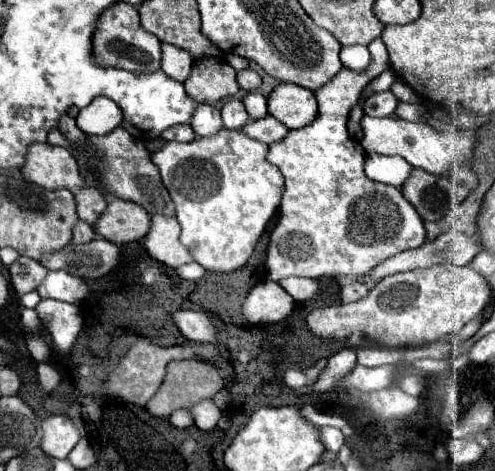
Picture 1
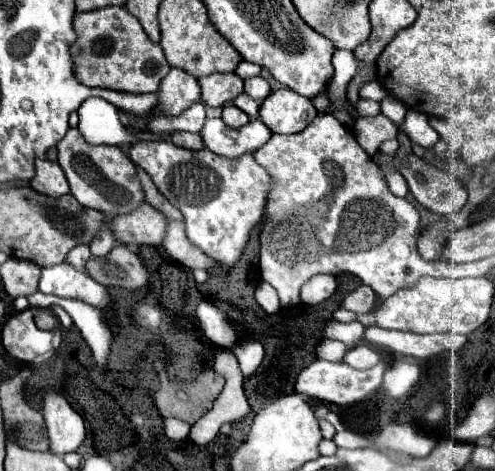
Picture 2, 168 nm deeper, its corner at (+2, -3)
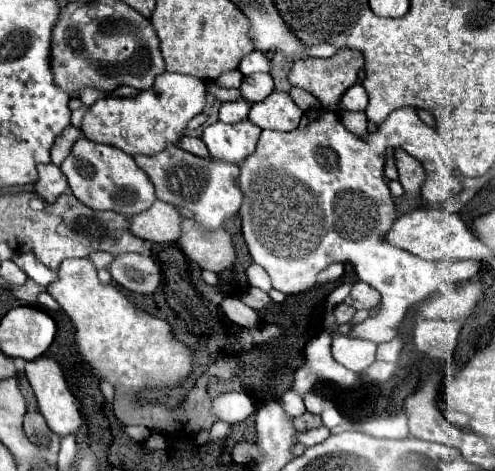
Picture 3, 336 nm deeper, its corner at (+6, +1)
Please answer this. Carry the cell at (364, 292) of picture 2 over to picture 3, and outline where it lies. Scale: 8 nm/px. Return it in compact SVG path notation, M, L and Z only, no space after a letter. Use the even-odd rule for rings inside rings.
M357 281L351 289L351 293L347 295L345 303L355 309L373 309L379 305L379 299L381 299L381 295L373 287L369 287L363 281Z

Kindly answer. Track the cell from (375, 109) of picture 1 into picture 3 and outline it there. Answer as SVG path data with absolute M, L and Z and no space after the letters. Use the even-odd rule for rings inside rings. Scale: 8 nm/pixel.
M355 83L351 89L345 91L345 95L341 97L341 109L347 109L347 111L365 111L367 109L367 93L365 93L363 85Z

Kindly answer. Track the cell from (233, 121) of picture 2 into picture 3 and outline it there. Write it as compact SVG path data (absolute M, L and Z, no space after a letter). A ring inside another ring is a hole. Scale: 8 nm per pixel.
M245 99L223 103L221 109L219 109L219 121L223 121L223 123L239 123L239 121L247 119L249 107L251 105Z

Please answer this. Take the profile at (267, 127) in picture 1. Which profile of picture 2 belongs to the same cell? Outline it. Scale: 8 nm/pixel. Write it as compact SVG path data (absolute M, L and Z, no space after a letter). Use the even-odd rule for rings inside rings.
M207 119L201 137L209 151L227 159L237 159L247 151L253 153L263 147L269 141L271 131L259 119L249 121L241 129L229 129L221 119Z

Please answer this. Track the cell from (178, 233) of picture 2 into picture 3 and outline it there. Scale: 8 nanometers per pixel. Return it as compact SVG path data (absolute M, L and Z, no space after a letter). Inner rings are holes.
M183 219L181 237L177 241L179 249L201 269L219 273L233 265L235 249L227 231L221 233L201 233L193 219Z

